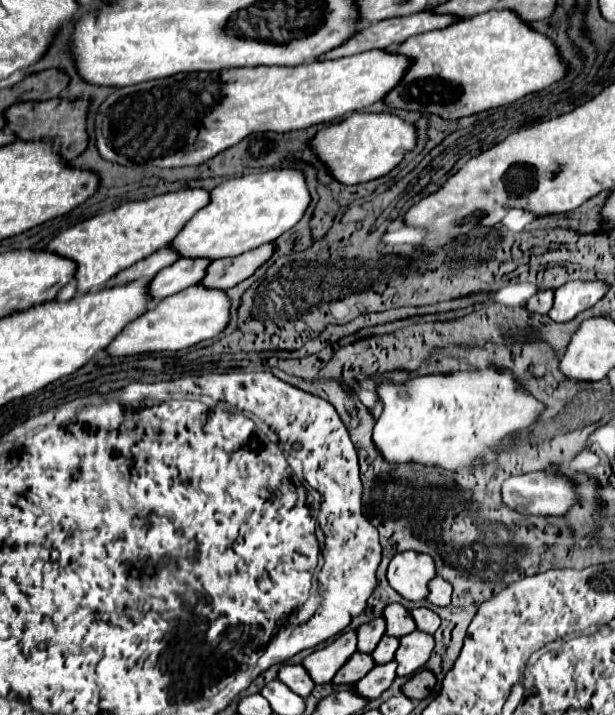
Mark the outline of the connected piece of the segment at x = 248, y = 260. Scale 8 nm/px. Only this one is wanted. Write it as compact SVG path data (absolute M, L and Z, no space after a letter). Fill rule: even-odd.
M271 242L271 244L261 244L251 252L243 252L243 256L215 260L209 264L203 284L207 284L209 288L225 288L225 290L233 288L235 284L253 276L275 254L275 250L277 244Z

